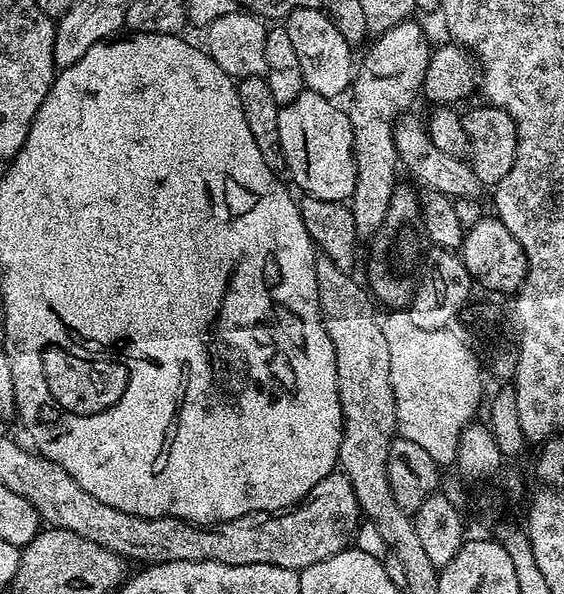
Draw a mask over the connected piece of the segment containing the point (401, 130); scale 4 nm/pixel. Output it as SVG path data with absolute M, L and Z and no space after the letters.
M404 114L395 120L393 128L393 142L397 146L400 165L416 180L416 185L421 184L422 189L428 192L440 192L451 197L452 200L469 200L478 197L481 185L477 174L473 174L470 163L467 160L458 160L442 150L433 146L433 138L428 125L419 116Z

